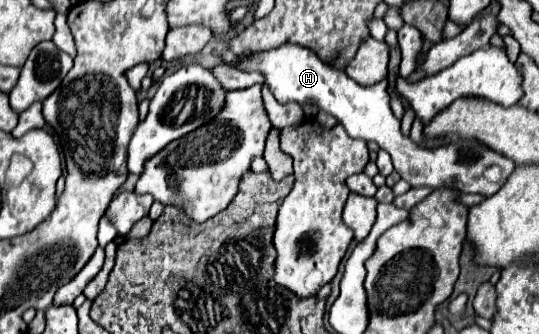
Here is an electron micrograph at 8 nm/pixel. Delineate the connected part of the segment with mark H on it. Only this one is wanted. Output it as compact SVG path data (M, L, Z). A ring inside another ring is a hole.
M284 44L276 50L252 54L250 58L238 58L240 68L244 72L258 70L266 76L266 84L272 90L274 98L280 104L288 102L314 102L320 110L332 114L348 132L350 138L360 140L374 140L382 150L392 156L394 170L412 186L430 186L430 188L452 188L464 194L482 194L492 196L500 190L506 178L514 172L514 162L486 144L468 138L468 140L454 140L446 146L438 148L422 148L414 144L410 138L404 138L400 132L400 120L390 110L390 98L386 92L386 80L374 86L360 86L356 84L344 70L324 64L312 50L306 50L296 44ZM490 166L500 168L500 180L490 182L484 178L484 170Z

